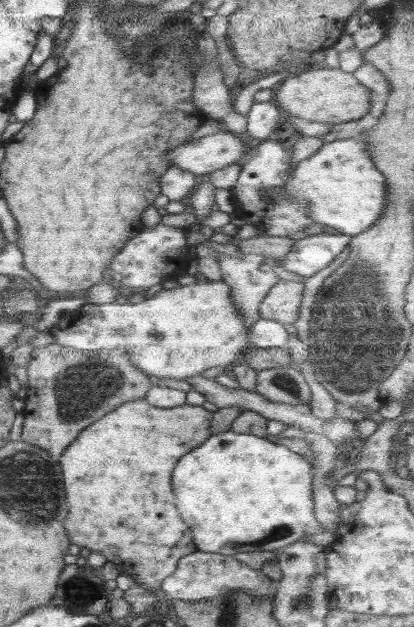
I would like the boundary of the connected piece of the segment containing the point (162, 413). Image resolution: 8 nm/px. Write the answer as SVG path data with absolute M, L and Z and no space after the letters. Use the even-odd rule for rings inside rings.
M143 399L119 405L117 409L114 409L111 413L107 413L101 419L94 421L91 425L83 429L77 436L77 439L71 445L67 446L63 454L59 457L59 462L61 463L61 467L63 467L62 477L65 479L65 489L67 489L67 503L71 505L69 507L69 515L67 515L65 523L63 523L69 539L73 543L77 543L77 545L83 545L83 547L91 549L91 551L103 553L108 561L111 561L111 563L119 567L121 573L125 571L127 575L135 575L132 576L133 578L138 577L139 580L135 580L135 585L141 585L141 587L144 587L150 592L159 589L162 586L162 581L175 571L181 557L195 553L198 550L193 545L193 535L191 535L189 527L181 521L179 511L177 511L177 507L175 507L175 503L171 499L173 497L173 493L171 493L171 489L173 489L171 487L171 475L173 475L173 467L177 465L177 459L179 457L183 457L185 453L189 453L189 451L201 445L208 437L211 437L212 432L209 429L212 418L213 413L203 408L203 406L183 404L174 408L163 409L153 407L153 405L147 404ZM135 537L161 537L161 539L155 539L155 543L151 543L147 539L135 539Z

